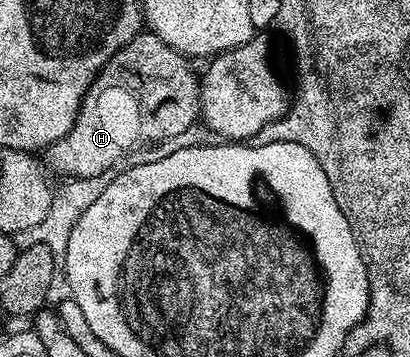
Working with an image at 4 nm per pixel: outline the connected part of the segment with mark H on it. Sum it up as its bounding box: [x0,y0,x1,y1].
[46,33,200,179]

